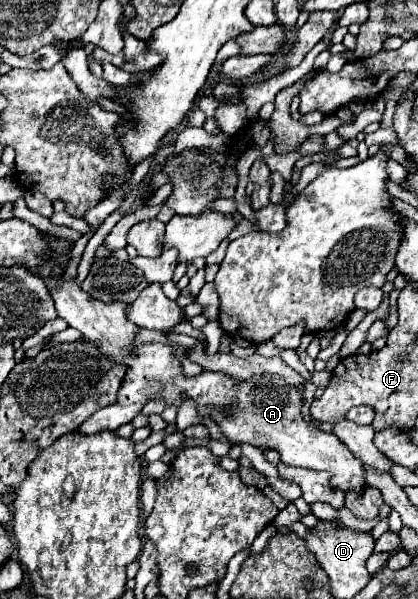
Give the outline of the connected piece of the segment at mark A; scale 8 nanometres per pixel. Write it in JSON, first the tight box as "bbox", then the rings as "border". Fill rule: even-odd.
{"bbox":[46,278,364,492],"border":[[[46,278],[46,286],[56,302],[56,312],[64,318],[72,328],[80,330],[86,342],[98,346],[104,358],[110,358],[114,364],[126,366],[126,376],[122,380],[122,388],[118,390],[116,404],[110,404],[90,416],[78,430],[82,434],[96,434],[100,430],[118,430],[122,424],[132,422],[148,400],[162,398],[166,406],[180,408],[184,398],[196,402],[198,408],[210,408],[210,418],[218,424],[220,432],[232,444],[252,444],[262,450],[276,450],[280,460],[288,466],[302,466],[310,470],[324,470],[330,472],[330,484],[340,488],[342,492],[356,490],[360,492],[364,482],[364,468],[354,454],[334,436],[314,428],[312,424],[304,422],[300,414],[302,400],[298,398],[298,390],[294,386],[286,386],[282,378],[270,378],[270,374],[262,374],[262,378],[252,378],[252,388],[248,380],[236,380],[222,372],[200,372],[198,376],[184,376],[182,364],[174,358],[170,346],[136,346],[134,338],[138,334],[138,326],[126,318],[126,304],[112,302],[104,304],[94,300],[90,294],[80,290],[80,282],[70,280],[60,284],[60,278]],[[236,402],[236,408],[234,408]],[[230,410],[230,414],[228,414]]]}

